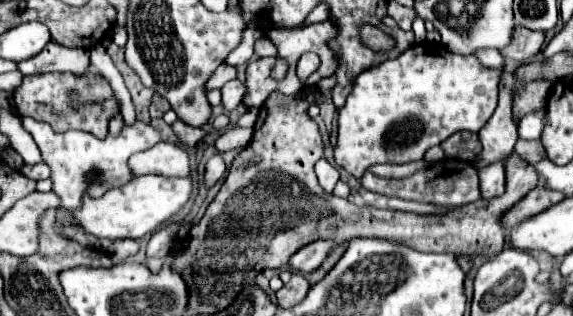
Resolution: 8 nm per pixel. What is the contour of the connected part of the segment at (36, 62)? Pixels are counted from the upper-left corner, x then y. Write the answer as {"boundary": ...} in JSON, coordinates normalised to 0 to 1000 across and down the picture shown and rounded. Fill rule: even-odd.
{"boundary":[[[86,133],[65,177],[30,196],[33,228],[47,234],[79,234],[79,228],[124,228],[141,241],[155,215],[155,158],[148,152],[113,152],[96,133]]]}

